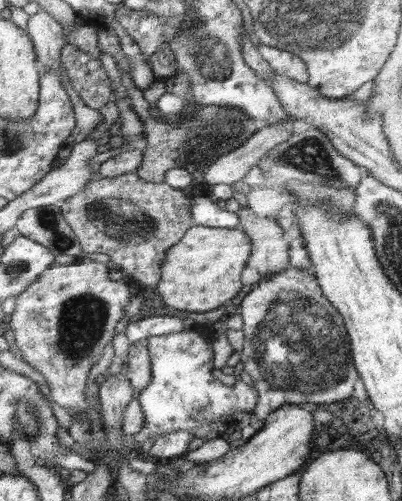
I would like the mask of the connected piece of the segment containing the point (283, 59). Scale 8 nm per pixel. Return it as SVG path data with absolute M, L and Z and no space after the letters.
M262 43L258 46L258 50L265 60L269 62L275 73L285 75L299 83L309 82L308 64L293 52L266 46Z

